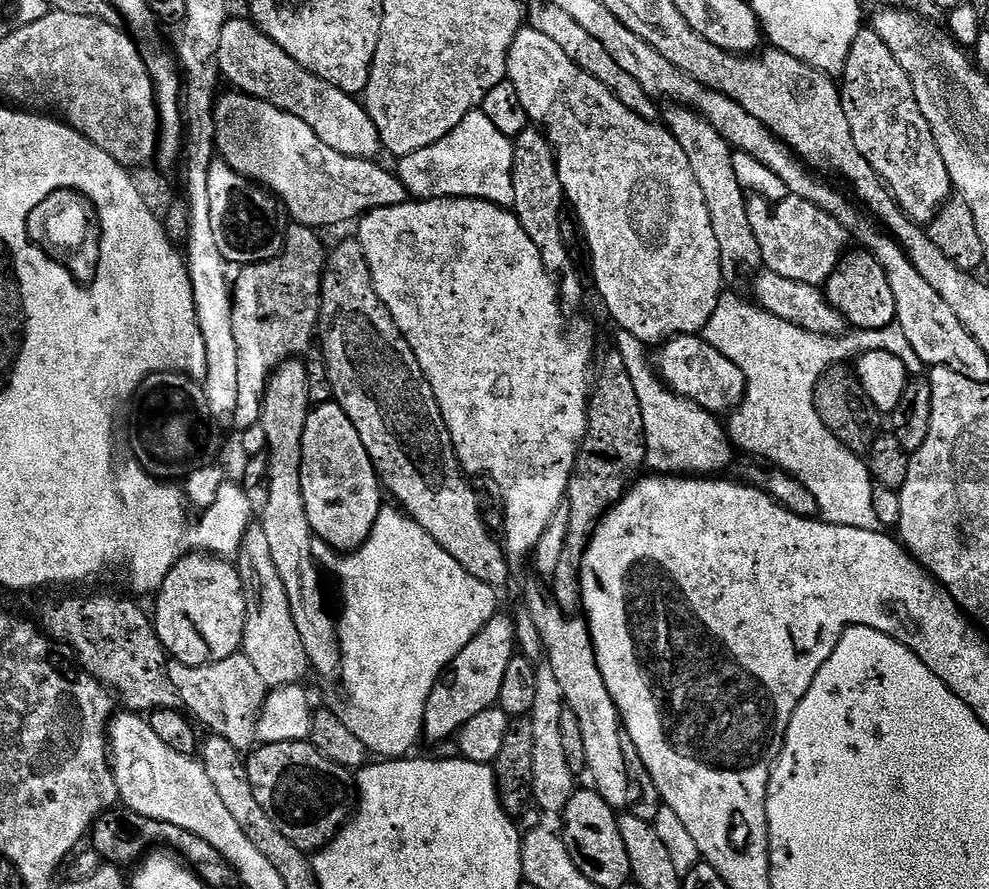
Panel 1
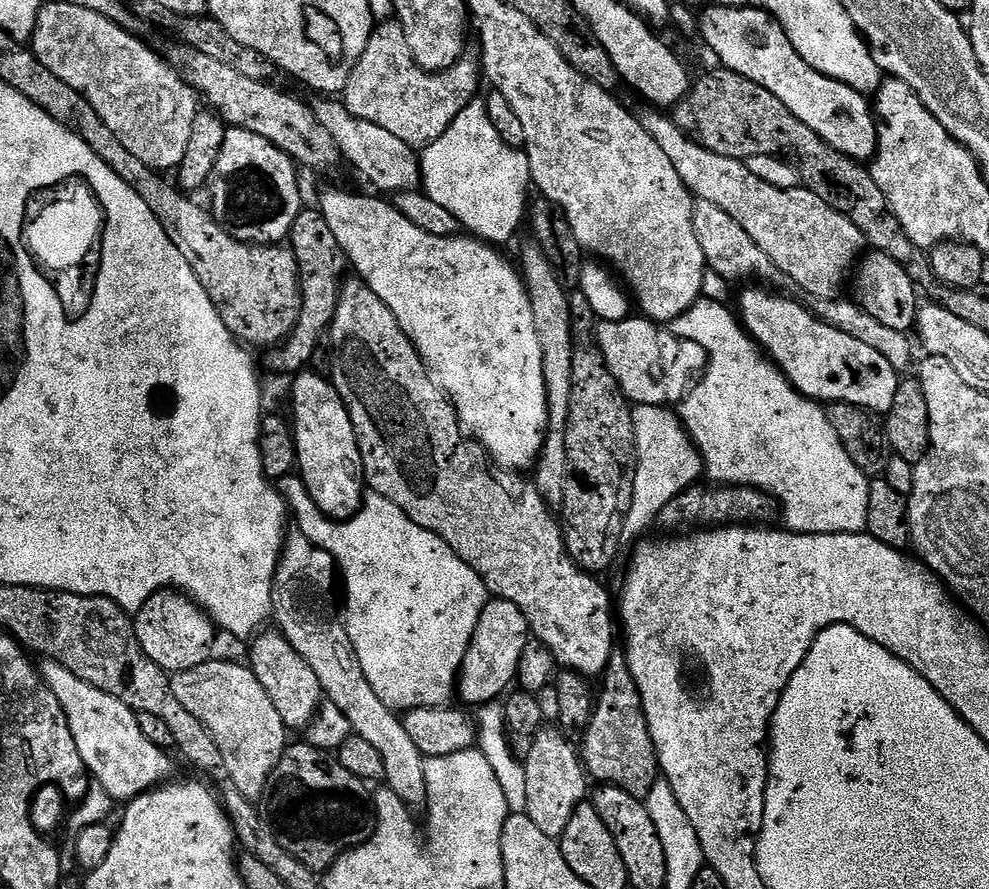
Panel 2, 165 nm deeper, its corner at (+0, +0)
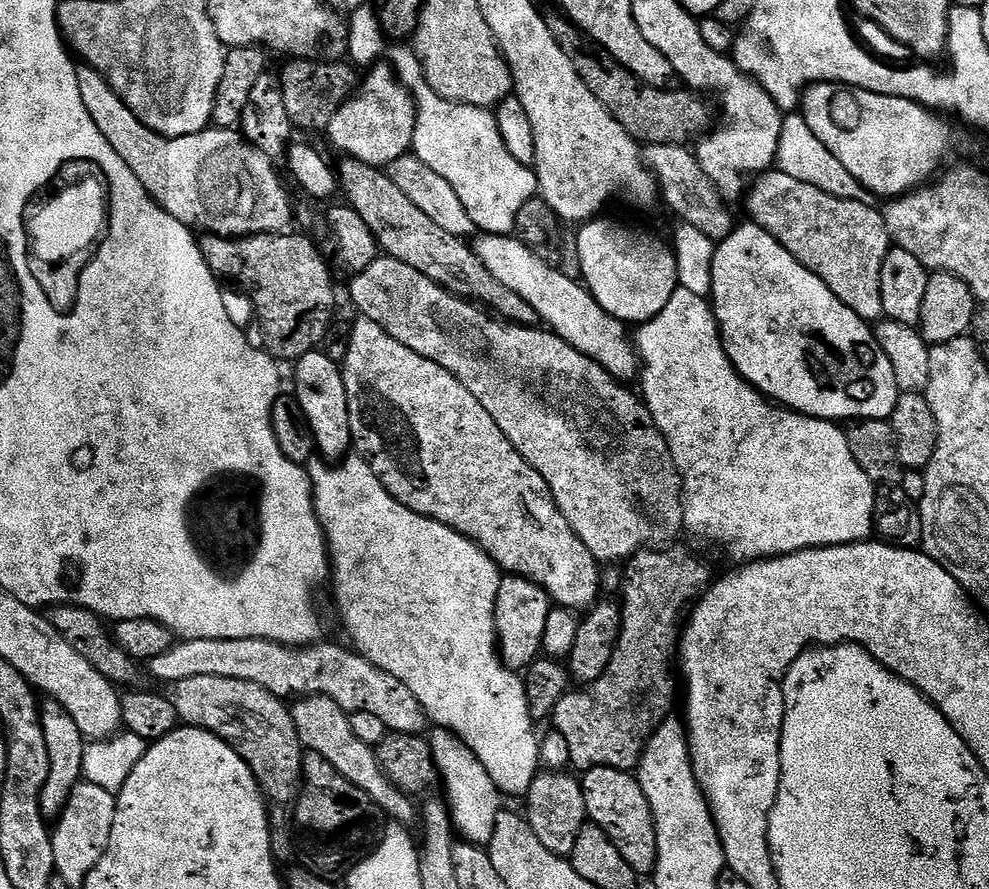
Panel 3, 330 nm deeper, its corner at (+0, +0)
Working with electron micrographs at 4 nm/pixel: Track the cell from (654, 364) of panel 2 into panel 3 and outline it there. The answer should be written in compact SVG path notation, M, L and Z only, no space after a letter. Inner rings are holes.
M480 234L475 240L475 258L482 262L482 266L496 281L506 286L506 290L518 294L522 302L530 302L537 317L541 321L545 320L543 323L551 331L581 355L603 368L613 380L628 382L624 380L637 379L638 353L633 341L624 337L625 329L618 326L618 321L598 306L579 279L566 275L559 267L551 268L542 257L535 256L528 249L531 247L523 239L515 235Z

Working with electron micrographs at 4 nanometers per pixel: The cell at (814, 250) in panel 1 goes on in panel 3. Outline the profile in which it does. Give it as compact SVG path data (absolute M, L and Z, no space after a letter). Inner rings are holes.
M769 170L746 192L747 219L775 238L799 264L814 273L865 322L881 319L878 281L890 249L883 215L868 202L834 198L779 170Z

